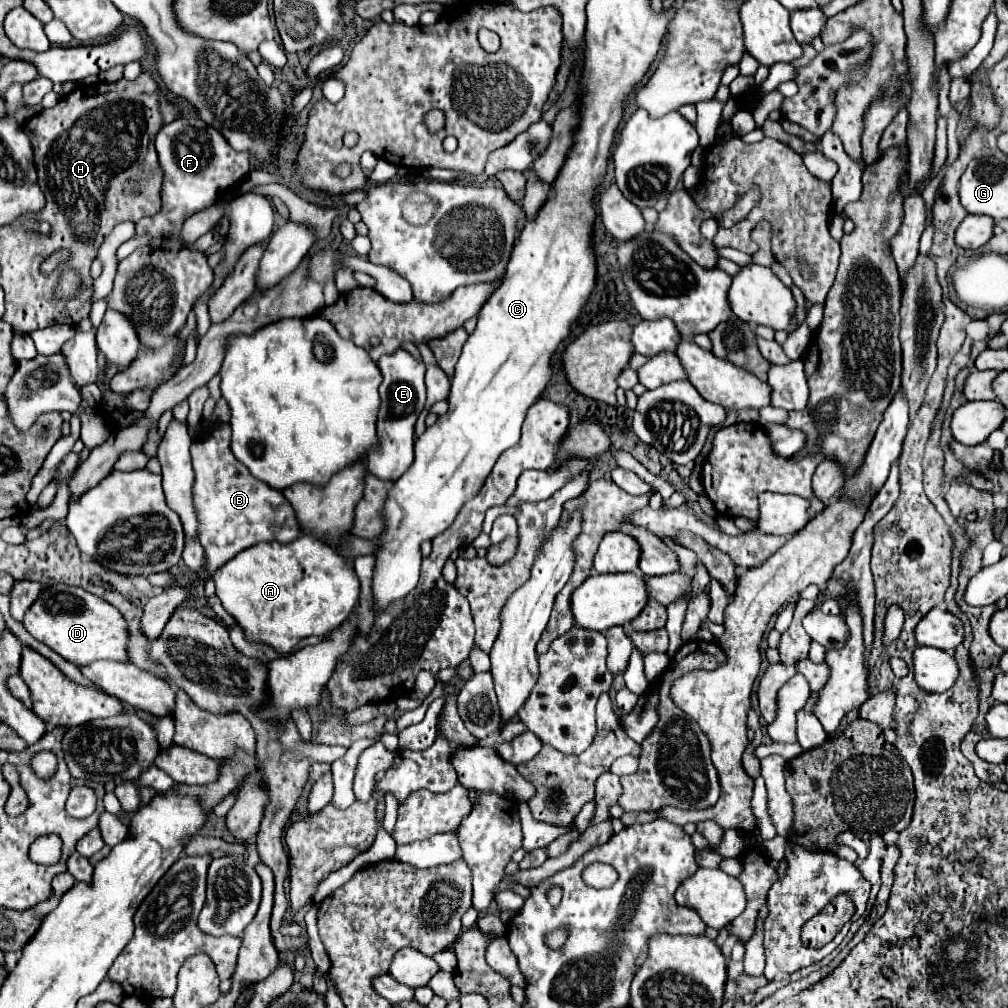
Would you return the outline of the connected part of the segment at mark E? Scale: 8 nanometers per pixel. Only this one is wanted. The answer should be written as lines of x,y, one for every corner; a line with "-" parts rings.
398,350
396,354
380,356
378,368
382,372
384,382
380,384
380,410
378,410
378,448
368,454
368,470
382,480
398,480
414,460
414,424
418,414
424,408
426,386
424,386
424,364
418,362
406,350

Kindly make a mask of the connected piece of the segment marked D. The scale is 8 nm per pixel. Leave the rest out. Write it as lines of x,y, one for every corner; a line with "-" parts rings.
54,584
44,588
42,598
26,612
24,628
38,642
76,666
88,666
96,660
128,662
128,628
124,616
106,600
76,586

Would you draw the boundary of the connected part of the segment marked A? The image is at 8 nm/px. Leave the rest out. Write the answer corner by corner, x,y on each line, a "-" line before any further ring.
306,534
292,544
268,542
242,550
214,574
214,582
216,596
220,598
226,612
234,616
236,624
244,630
246,640
254,644
266,644
278,654
288,654
302,638
324,636
342,626
342,622
354,612
360,598
360,580
344,556

